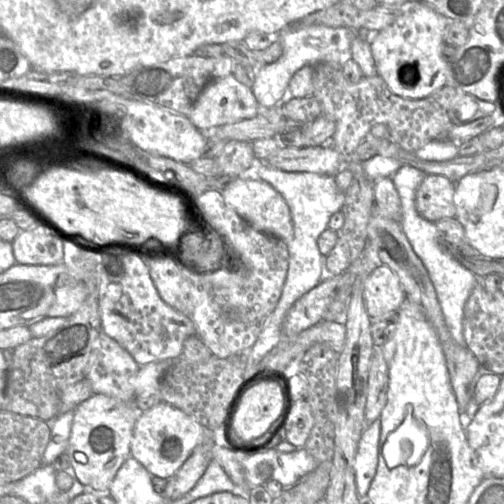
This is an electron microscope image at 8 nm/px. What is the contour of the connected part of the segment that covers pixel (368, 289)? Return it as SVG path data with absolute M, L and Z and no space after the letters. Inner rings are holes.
M386 265L376 267L364 282L363 302L371 321L396 314L405 299L398 276Z

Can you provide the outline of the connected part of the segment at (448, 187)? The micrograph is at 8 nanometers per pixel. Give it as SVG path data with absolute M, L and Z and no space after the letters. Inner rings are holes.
M427 174L416 192L417 212L433 223L455 217L454 190L455 184L445 176Z

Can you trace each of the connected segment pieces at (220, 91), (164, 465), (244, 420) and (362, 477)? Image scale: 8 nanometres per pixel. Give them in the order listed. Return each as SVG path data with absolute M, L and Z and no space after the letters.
M228 75L206 84L194 102L188 117L199 130L208 130L212 127L254 118L261 109L251 88L240 83L233 75Z
M160 401L147 411L139 413L130 443L130 455L152 475L168 479L181 468L194 448L203 441L205 427L182 410Z
M265 381L251 387L242 397L233 419L234 442L248 446L266 439L283 408L284 398L277 383Z
M377 419L365 427L358 442L353 467L357 494L362 501L366 501L368 489L376 474L380 432L381 425Z

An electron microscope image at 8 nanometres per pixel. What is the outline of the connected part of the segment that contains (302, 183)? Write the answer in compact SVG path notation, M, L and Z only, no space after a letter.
M254 158L250 175L269 183L285 199L289 206L294 227L291 241L286 241L289 251L289 267L281 297L271 315L265 321L257 341L246 352L244 379L260 368L262 359L282 341L283 322L295 302L316 287L321 281L334 276L325 266L325 256L318 248L318 238L328 228L331 216L341 211L345 192L339 190L332 175L319 175L312 172L287 172L273 168L265 161Z

